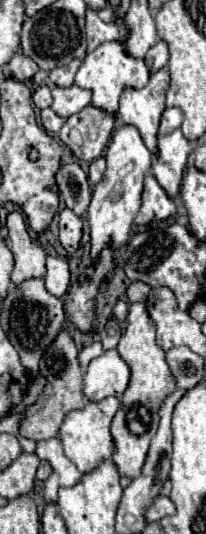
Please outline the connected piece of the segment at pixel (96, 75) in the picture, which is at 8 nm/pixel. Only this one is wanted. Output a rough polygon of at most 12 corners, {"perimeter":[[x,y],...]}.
{"perimeter":[[125,36],[103,42],[75,76],[91,102],[117,112],[127,86],[149,80],[145,60],[127,54]]}

